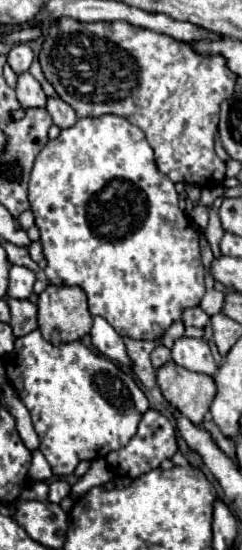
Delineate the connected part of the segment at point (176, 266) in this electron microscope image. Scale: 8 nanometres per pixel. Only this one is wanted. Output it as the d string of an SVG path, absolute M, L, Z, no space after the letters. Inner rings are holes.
M101 115L95 119L79 119L73 127L63 129L57 139L49 139L45 149L37 155L37 161L33 165L31 181L29 181L29 203L35 213L35 225L41 229L41 243L43 253L47 259L45 275L53 285L79 285L87 293L89 301L89 313L103 317L121 337L131 339L147 339L147 341L159 341L163 331L181 319L181 313L185 307L197 307L205 295L205 269L201 263L199 253L199 233L193 229L189 217L179 209L177 205L177 191L165 173L157 169L153 149L145 139L145 133L129 123L125 117L119 115Z

